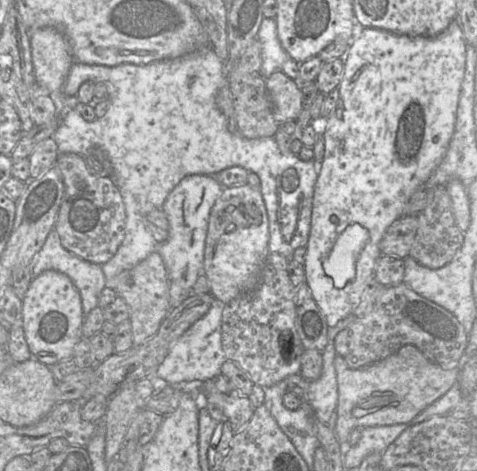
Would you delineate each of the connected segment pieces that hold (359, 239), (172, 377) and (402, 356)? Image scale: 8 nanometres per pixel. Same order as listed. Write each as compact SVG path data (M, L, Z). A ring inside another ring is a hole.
M352 224L338 236L329 256L323 261L325 273L330 276L334 286L342 289L356 274L356 260L369 239L368 230L359 224Z
M214 298L209 311L196 321L171 347L155 375L183 391L201 392L201 384L219 374L227 360L222 347L222 314L225 304Z
M404 345L393 354L386 358L372 363L368 366L359 369L350 368L341 355L336 354L334 358L334 367L336 370L337 384L338 384L338 404L337 404L337 420L334 428L334 433L338 439L339 445L348 445L349 435L355 428L364 428L371 426L393 425L399 423L407 423L416 417L421 411L423 411L430 404L435 402L441 396L443 396L456 382L460 367L454 367L452 369L444 369L436 363L430 361L416 346Z

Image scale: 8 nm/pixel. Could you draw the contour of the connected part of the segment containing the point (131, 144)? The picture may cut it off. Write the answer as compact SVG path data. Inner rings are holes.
M210 47L199 48L175 59L153 61L147 64L122 63L116 66L93 65L74 62L66 78L62 93L75 96L85 81L104 82L109 90L109 108L105 115L93 121L86 121L74 107L69 107L60 116L60 124L51 136L58 146L59 153L76 153L89 156L90 149L101 148L111 164L111 177L121 193L126 213L124 238L116 253L105 263L97 264L73 254L65 249L57 231L53 228L41 249L33 257L30 267L32 277L41 272L54 269L70 277L78 289L83 315L96 306L106 280L111 280L124 270L129 270L145 259L150 253L157 252L157 242L146 226L146 214L153 209L162 208L168 194L186 176L193 174L211 175L236 166L241 159L223 160L222 158L259 158L267 159L269 153L263 149L278 147L274 137L247 139L239 133L231 133L227 121L216 104L216 97L222 82L227 78L228 66Z

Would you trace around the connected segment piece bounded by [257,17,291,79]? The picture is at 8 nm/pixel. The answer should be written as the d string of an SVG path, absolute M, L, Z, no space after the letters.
M263 18L257 39L261 45L262 56L260 74L267 79L275 71L281 70L283 64L291 58L278 38L275 18Z

